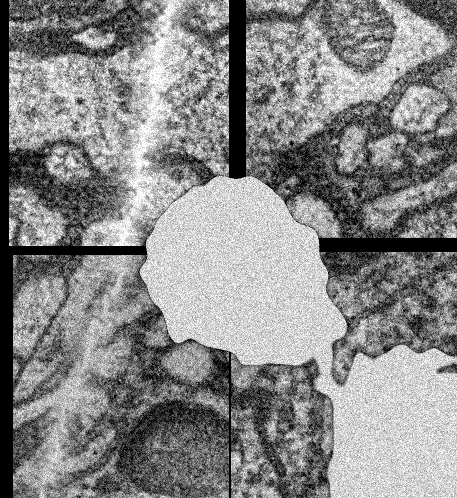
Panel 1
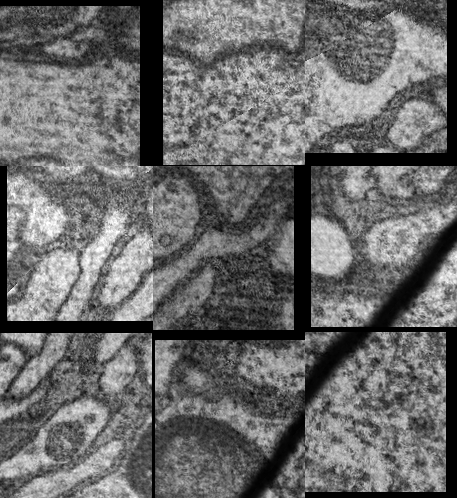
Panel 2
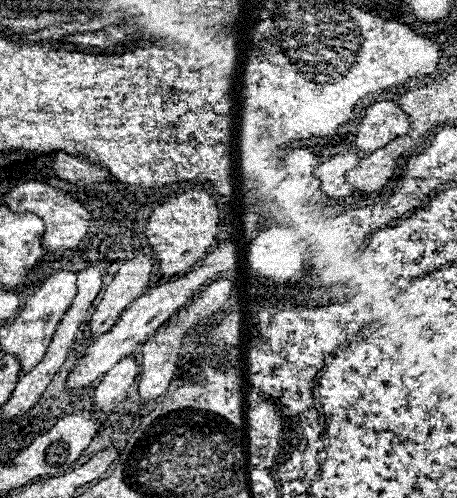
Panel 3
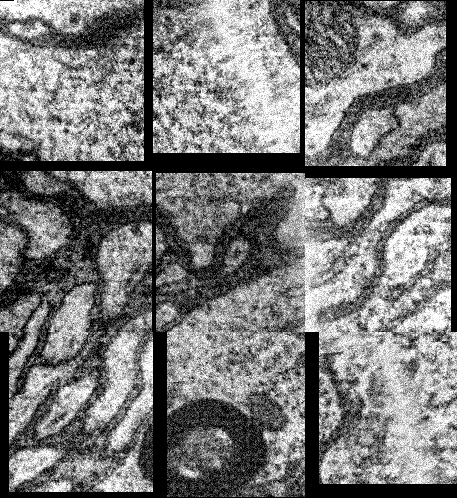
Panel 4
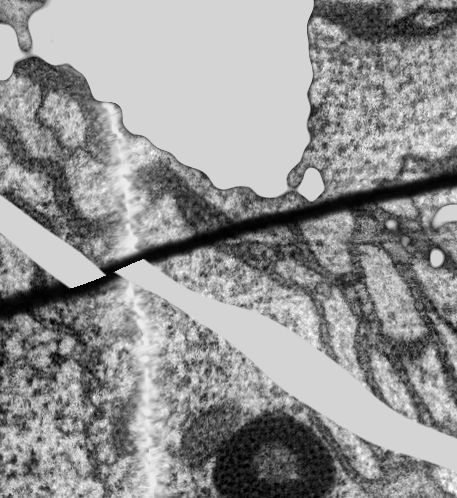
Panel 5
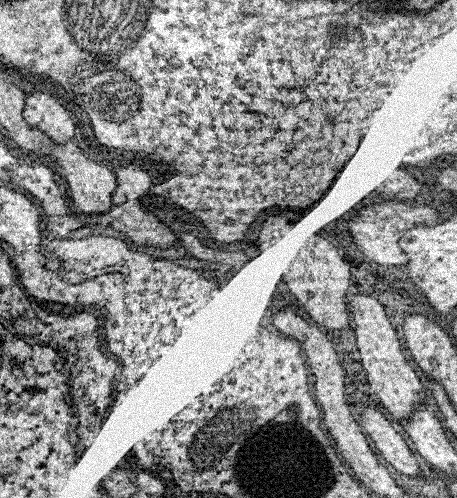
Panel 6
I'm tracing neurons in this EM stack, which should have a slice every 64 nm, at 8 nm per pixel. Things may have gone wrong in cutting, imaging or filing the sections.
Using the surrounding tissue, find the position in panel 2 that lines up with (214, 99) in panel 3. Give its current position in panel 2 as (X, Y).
(191, 105)

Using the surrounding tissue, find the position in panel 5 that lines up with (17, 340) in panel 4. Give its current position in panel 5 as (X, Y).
(443, 306)

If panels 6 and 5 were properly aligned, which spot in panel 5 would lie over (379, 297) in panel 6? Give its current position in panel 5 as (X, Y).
(390, 249)

